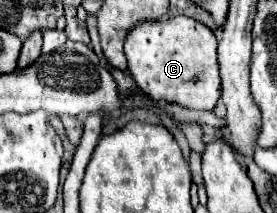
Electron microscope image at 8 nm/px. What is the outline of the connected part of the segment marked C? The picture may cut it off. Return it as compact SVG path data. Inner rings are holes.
M190 17L144 21L128 33L124 43L128 71L150 99L164 99L196 111L212 111L220 99L216 47L212 29Z

